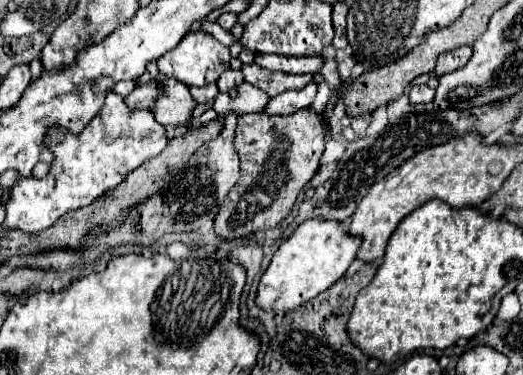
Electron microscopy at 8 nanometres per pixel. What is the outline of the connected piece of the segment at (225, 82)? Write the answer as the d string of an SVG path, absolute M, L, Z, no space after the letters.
M227 69L219 79L217 79L217 87L221 93L227 93L231 89L235 89L237 85L243 83L243 75L241 71L233 71L233 69Z

